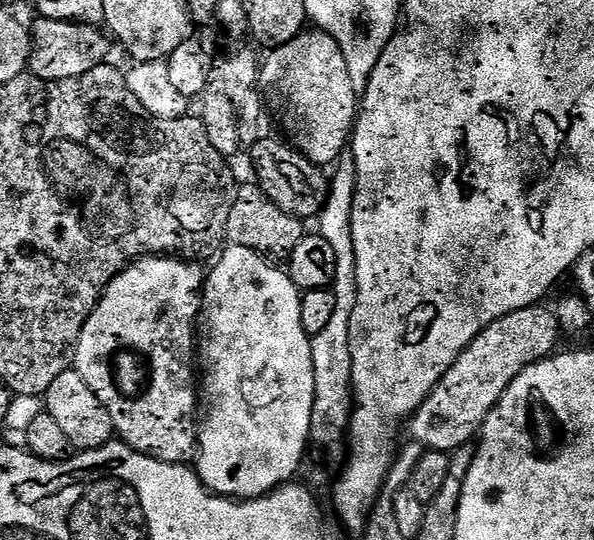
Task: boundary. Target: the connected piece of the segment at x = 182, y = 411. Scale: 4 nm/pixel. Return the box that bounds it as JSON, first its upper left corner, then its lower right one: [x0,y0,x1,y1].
[74,255,206,465]

